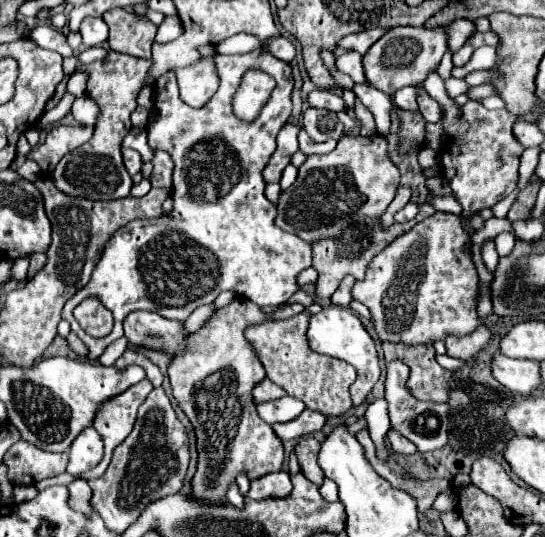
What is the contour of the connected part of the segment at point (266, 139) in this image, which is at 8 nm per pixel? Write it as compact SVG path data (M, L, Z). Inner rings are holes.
M256 47L254 51L244 55L216 55L214 63L220 77L220 87L202 109L192 109L178 97L176 75L168 73L156 81L156 121L152 121L148 127L148 145L152 149L168 151L176 165L174 207L170 213L154 219L136 219L124 225L124 229L116 231L104 247L104 253L100 255L100 261L96 263L88 285L65 303L61 317L70 323L72 331L86 343L86 347L90 349L90 359L98 359L112 341L122 337L122 321L130 311L146 309L160 313L166 319L184 321L196 307L212 303L222 291L234 291L256 305L278 307L284 305L288 297L298 291L296 275L312 265L312 245L292 233L274 227L276 207L266 199L266 183L262 179L262 169L276 149L276 135L286 125L286 119L292 113L292 67L276 59L262 47ZM250 69L268 73L276 81L276 87L268 103L262 107L260 115L254 121L242 121L234 115L232 99L238 91L242 77ZM86 295L98 295L106 309L112 311L114 327L108 337L88 337L73 317L72 304L81 303L82 299L86 299Z

